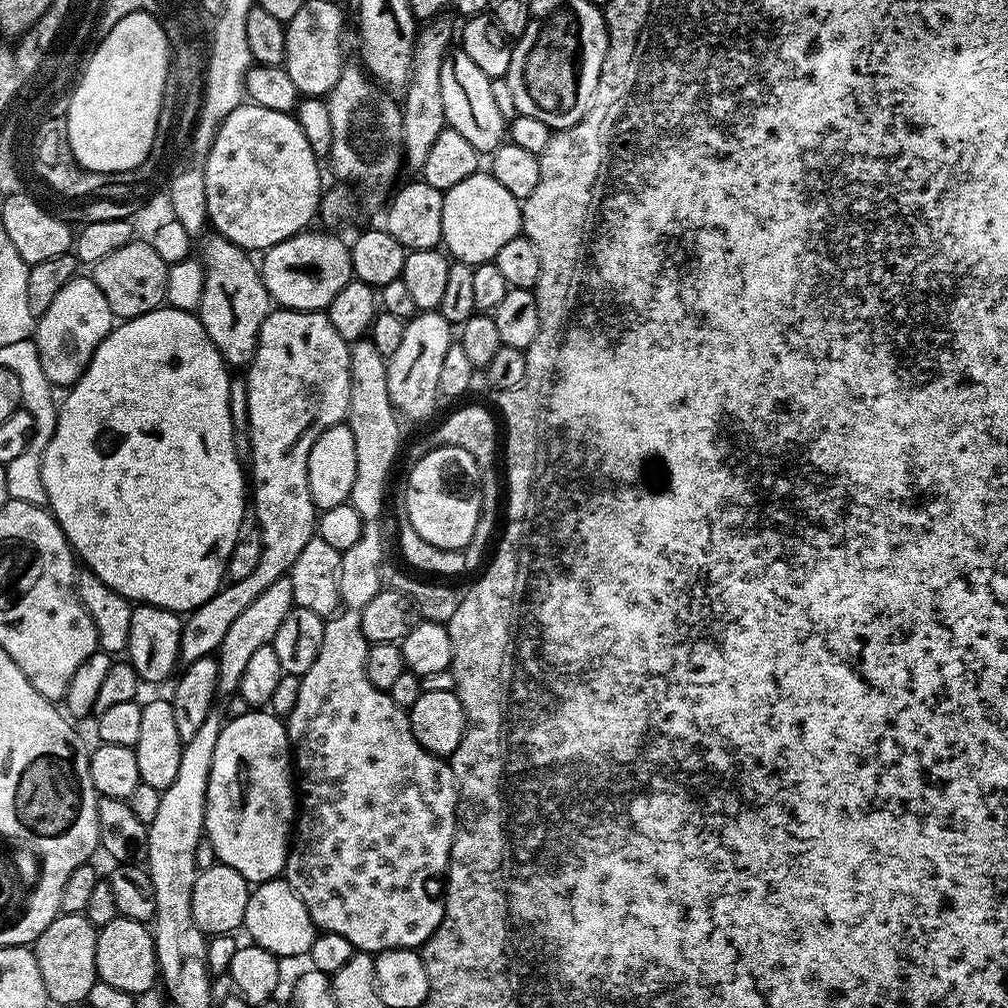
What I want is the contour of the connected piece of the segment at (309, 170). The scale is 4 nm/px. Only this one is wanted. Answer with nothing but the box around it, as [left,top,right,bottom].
[202,102,322,250]

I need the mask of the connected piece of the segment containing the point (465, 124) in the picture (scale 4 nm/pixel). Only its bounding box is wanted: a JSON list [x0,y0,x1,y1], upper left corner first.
[442,50,506,154]

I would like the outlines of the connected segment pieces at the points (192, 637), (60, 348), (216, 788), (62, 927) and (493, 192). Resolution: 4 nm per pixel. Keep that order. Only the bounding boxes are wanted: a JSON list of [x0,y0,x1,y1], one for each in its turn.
[[180,308,352,665],[33,274,114,388],[204,710,298,886],[34,912,98,1005],[442,170,524,264]]

